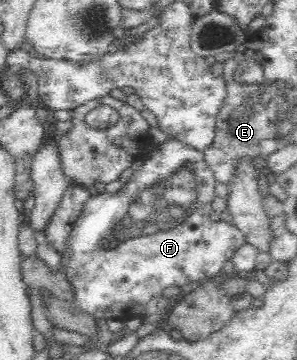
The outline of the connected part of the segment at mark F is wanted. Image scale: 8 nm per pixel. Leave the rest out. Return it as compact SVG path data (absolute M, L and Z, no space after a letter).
M170 137L157 149L149 150L140 169L133 172L130 181L116 193L94 192L72 225L65 248L59 252L60 268L69 286L73 287L75 310L93 319L112 318L123 322L138 317L151 298L165 288L178 286L187 290L206 278L221 274L223 264L246 243L246 239L235 224L209 218L216 184L213 172L203 160L203 153Z

